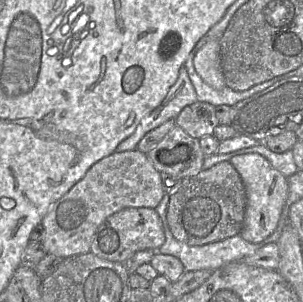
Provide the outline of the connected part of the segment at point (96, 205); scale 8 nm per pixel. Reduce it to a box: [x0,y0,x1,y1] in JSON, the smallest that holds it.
[41,149,164,258]

